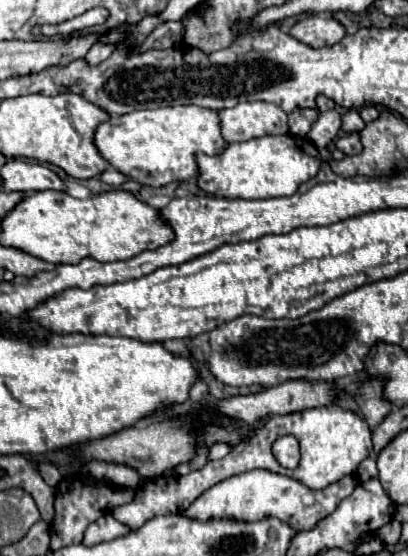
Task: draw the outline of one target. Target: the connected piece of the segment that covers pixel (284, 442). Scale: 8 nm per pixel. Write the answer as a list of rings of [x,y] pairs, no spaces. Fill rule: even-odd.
[[[285,434],[285,436],[279,436],[273,446],[271,446],[271,452],[275,456],[275,460],[283,466],[283,468],[295,468],[299,464],[299,442]]]

